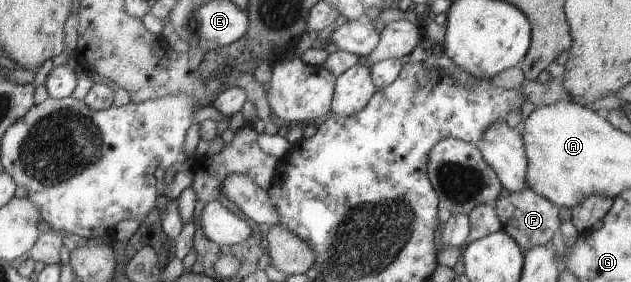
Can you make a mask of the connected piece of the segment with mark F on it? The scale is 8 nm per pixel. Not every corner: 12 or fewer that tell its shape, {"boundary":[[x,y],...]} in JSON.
{"boundary":[[524,187],[494,200],[501,229],[523,252],[549,243],[558,207]]}

